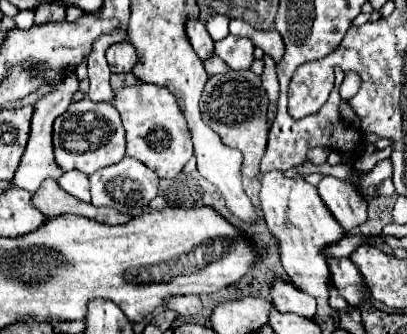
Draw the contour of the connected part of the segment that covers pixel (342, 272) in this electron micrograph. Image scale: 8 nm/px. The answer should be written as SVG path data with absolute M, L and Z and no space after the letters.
M329 258L329 272L333 284L337 286L341 296L345 296L349 306L363 308L363 304L369 302L369 296L363 296L361 292L365 286L363 276L349 258Z

